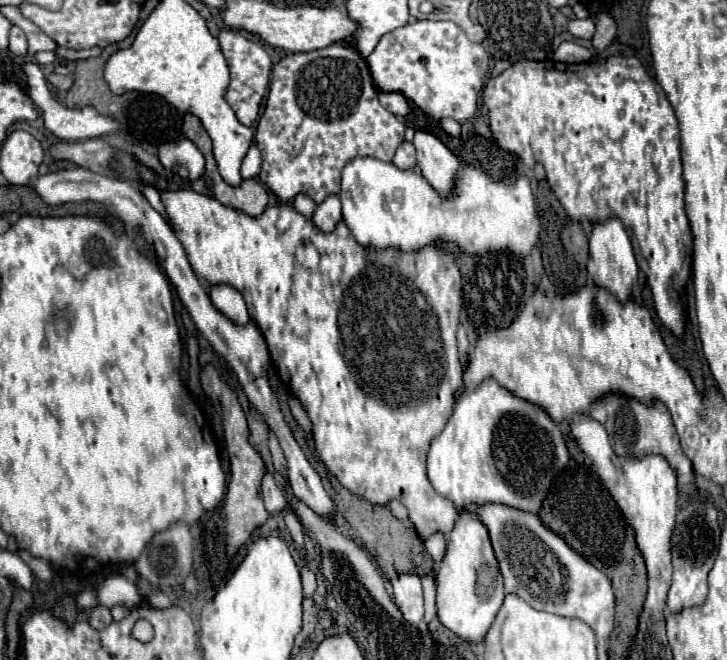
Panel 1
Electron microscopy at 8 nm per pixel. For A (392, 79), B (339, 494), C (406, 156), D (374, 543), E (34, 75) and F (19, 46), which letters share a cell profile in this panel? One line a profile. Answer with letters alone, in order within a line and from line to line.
A
B D
C
E
F

